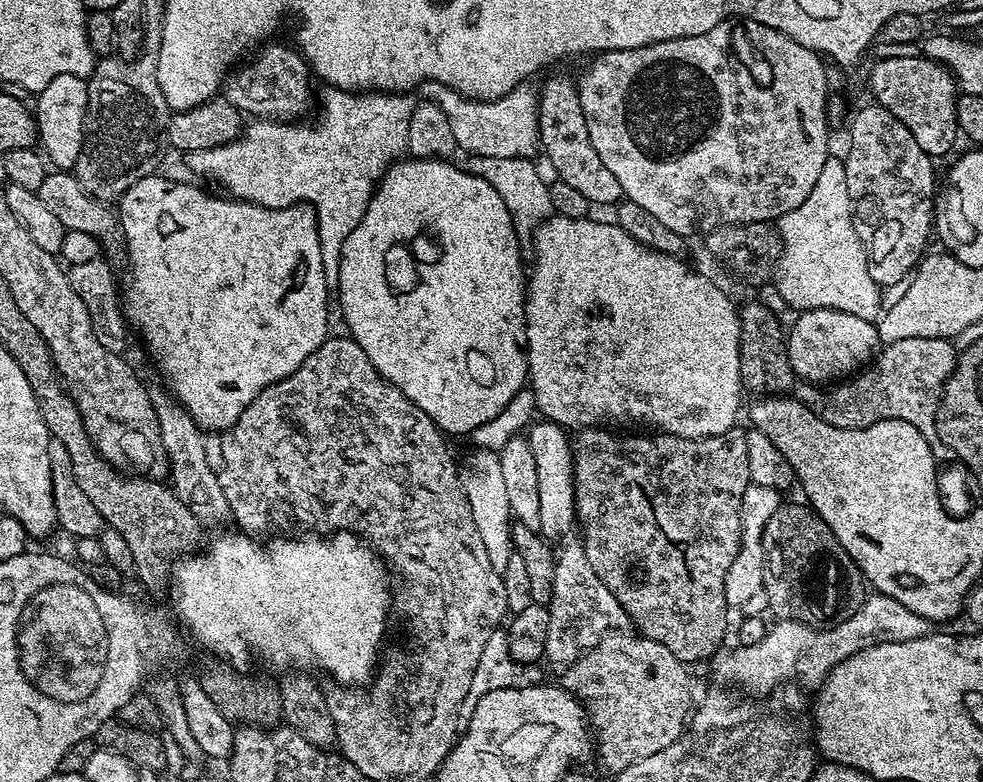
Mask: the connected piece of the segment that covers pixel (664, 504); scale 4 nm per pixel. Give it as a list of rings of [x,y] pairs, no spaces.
[[[597,426],[579,429],[572,440],[572,485],[576,495],[576,518],[591,575],[601,580],[606,590],[610,590],[610,594],[618,598],[634,628],[636,624],[635,631],[639,635],[648,636],[654,642],[666,646],[666,650],[670,650],[674,658],[684,661],[689,666],[695,666],[699,660],[708,660],[712,655],[715,657],[721,651],[720,643],[728,632],[730,609],[724,597],[726,574],[730,570],[730,562],[734,562],[740,549],[742,494],[746,494],[749,484],[752,483],[750,462],[746,462],[746,435],[740,431],[739,427],[735,427],[726,434],[691,440],[667,434],[615,436],[607,427]]]

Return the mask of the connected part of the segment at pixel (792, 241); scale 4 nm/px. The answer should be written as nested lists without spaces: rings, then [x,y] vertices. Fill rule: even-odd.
[[[829,155],[826,166],[822,166],[822,174],[818,174],[818,182],[814,182],[814,190],[806,194],[806,202],[802,202],[802,206],[794,206],[794,210],[780,216],[778,231],[782,242],[782,254],[776,264],[774,283],[789,309],[809,312],[815,308],[833,308],[870,321],[875,321],[881,315],[882,288],[868,273],[864,243],[856,233],[852,218],[852,199],[846,186],[846,170],[839,155]]]

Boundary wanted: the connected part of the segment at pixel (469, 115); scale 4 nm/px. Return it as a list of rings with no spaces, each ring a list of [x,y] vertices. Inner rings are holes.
[[[429,80],[421,85],[418,88],[418,94],[420,100],[435,100],[437,104],[442,106],[442,110],[446,114],[446,118],[450,118],[453,128],[456,129],[456,143],[465,153],[471,154],[473,156],[489,156],[490,158],[522,158],[527,160],[529,158],[535,157],[535,152],[539,153],[541,151],[540,146],[540,93],[534,87],[531,88],[531,83],[525,82],[520,84],[514,90],[510,90],[506,95],[500,96],[496,100],[474,100],[467,96],[464,96],[460,92],[454,91],[450,86],[446,86],[442,82],[437,80]]]

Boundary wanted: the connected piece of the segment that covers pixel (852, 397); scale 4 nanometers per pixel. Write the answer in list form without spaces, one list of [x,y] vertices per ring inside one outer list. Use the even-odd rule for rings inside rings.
[[[902,338],[902,342],[887,345],[859,374],[836,386],[841,388],[834,389],[818,404],[820,417],[839,428],[865,428],[883,420],[905,420],[922,435],[935,437],[940,393],[952,377],[957,359],[958,348],[951,339]]]

